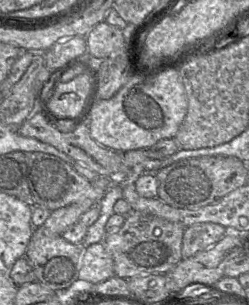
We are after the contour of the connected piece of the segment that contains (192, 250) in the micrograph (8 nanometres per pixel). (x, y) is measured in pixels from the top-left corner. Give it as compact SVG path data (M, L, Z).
M197 223L185 228L182 239L182 259L215 245L225 236L225 227L216 223Z

